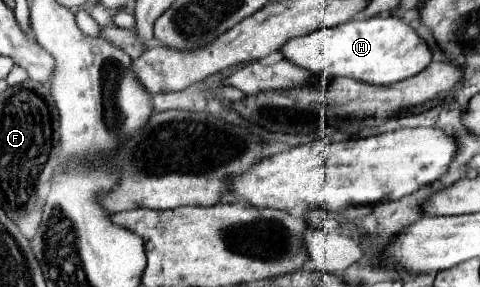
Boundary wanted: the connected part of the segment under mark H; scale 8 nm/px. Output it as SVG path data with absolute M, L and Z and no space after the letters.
M396 16L366 18L346 22L334 28L322 28L306 36L292 38L282 46L286 60L314 74L346 76L368 84L394 84L416 76L432 62L430 46L420 34Z

